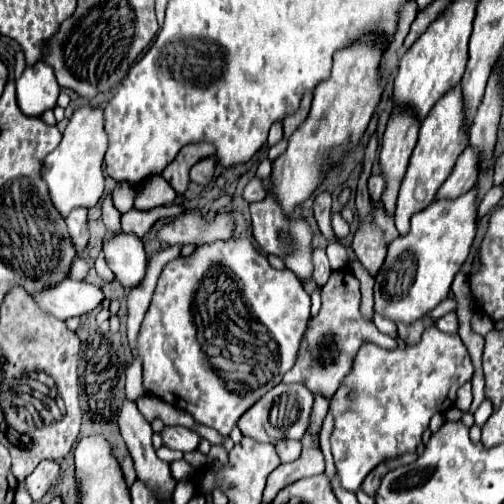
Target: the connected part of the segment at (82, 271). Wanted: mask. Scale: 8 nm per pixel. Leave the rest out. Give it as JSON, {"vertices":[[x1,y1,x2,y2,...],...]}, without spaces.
{"vertices":[[75,258,73,264,71,264,71,272,69,272,69,278,75,278,75,280,83,280,87,276,87,270,89,270,89,264,81,258]]}

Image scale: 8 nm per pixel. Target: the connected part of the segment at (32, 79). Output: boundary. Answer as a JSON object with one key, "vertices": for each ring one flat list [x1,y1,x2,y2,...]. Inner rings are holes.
{"vertices":[[43,60,27,66,17,82,17,104,27,116,41,116,53,108,59,96,59,84,55,84,55,72]]}

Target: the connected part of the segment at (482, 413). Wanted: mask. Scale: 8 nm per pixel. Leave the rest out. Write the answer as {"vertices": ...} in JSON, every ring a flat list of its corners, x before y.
{"vertices":[[483,400,483,404,477,408,477,412,475,412,475,424,477,426,483,426,485,424,485,420,491,416,491,412,493,412,493,406,489,404,489,400]]}

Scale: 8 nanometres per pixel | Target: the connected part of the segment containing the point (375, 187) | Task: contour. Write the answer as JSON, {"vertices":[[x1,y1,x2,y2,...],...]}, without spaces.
{"vertices":[[369,176,369,194,371,194,371,198,375,200,375,202,381,202,381,192,383,192,383,188,385,188,385,180,383,180,383,176]]}

